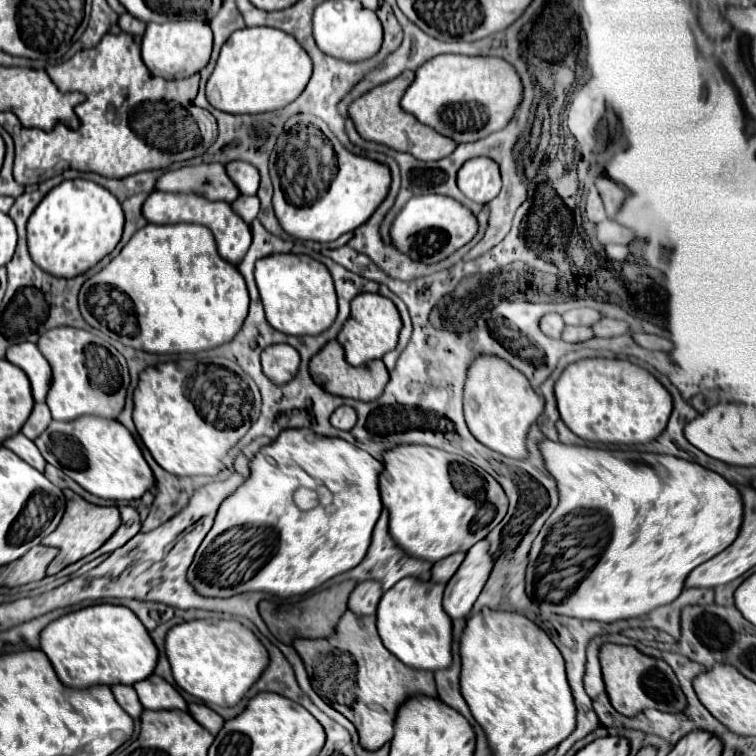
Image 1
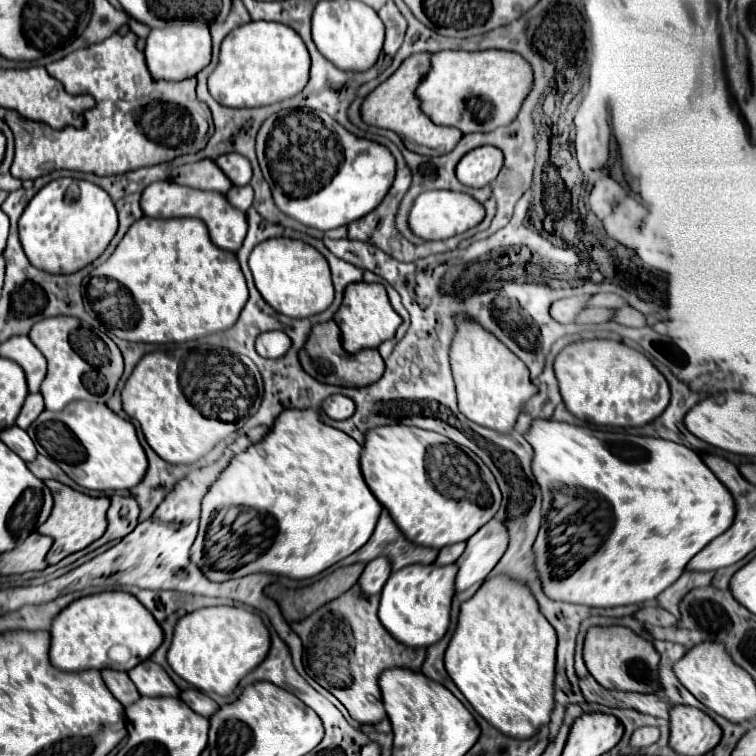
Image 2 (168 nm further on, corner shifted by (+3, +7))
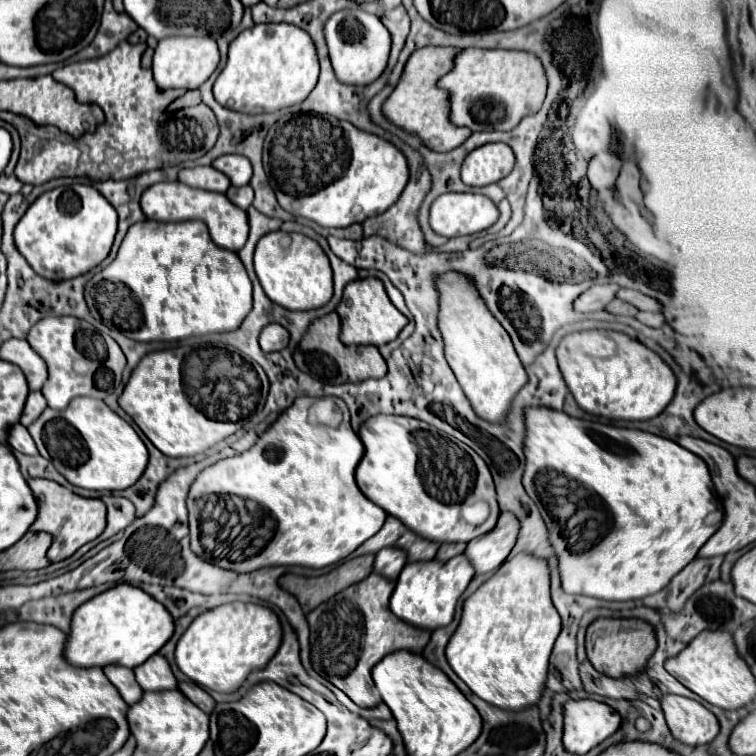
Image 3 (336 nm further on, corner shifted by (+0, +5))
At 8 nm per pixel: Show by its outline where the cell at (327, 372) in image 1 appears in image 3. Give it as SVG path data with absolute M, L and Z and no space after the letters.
M331 311L325 317L315 319L309 329L305 331L303 339L297 345L297 351L293 355L295 365L309 373L313 379L319 379L321 383L327 385L337 385L337 383L357 383L369 377L383 377L387 373L387 365L385 359L381 357L379 349L373 345L343 345L339 341L339 315L335 311Z

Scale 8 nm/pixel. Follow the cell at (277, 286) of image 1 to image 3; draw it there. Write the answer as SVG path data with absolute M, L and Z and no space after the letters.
M271 231L255 247L255 271L271 301L285 309L317 309L329 303L333 295L333 273L325 251L317 241L301 233Z

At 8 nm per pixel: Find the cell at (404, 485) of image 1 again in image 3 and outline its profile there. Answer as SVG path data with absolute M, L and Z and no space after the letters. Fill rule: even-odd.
M401 415L371 417L369 421L365 421L359 427L359 437L365 445L365 455L355 471L357 487L361 489L361 493L367 499L371 499L375 505L379 505L385 513L399 517L399 521L403 521L403 525L407 525L411 531L419 533L421 537L429 537L431 541L437 541L437 543L455 543L455 541L469 543L471 539L485 535L487 531L491 531L495 527L497 517L499 517L495 485L493 485L491 473L489 473L485 461L475 451L471 451L469 445L461 443L459 439L455 439L443 431L437 431L435 427L431 427L419 419L401 417ZM467 497L483 499L491 507L489 519L479 527L467 525L459 515L459 507Z

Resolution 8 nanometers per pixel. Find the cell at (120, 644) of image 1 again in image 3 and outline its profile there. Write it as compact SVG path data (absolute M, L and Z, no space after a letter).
M119 583L75 611L65 655L75 667L123 665L133 669L155 655L171 639L173 631L175 623L165 605L139 587Z

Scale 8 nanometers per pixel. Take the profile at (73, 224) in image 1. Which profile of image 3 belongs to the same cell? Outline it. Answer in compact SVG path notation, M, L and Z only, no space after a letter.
M73 183L67 187L55 187L51 191L45 191L35 199L35 205L27 209L27 213L15 227L15 245L19 253L27 259L27 263L33 267L33 271L39 273L41 277L73 279L77 275L91 271L109 255L115 233L117 233L117 211L113 209L113 205L107 203L107 199L91 185Z

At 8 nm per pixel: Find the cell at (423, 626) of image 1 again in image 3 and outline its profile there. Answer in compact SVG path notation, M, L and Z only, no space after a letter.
M463 553L451 557L445 563L439 563L437 559L407 563L403 567L403 571L397 579L397 587L391 595L391 611L399 619L403 619L415 627L421 627L421 629L435 631L439 627L445 627L453 621L457 601L463 595L463 591L467 589L473 575L475 575L475 569Z

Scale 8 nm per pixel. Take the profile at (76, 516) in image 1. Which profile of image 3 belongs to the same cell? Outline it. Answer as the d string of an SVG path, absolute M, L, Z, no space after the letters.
M27 479L31 493L35 493L35 501L39 501L39 517L31 525L31 531L45 531L53 537L51 547L47 551L49 561L61 561L71 557L81 545L99 537L105 529L105 503L101 499L85 499L63 485L49 479Z

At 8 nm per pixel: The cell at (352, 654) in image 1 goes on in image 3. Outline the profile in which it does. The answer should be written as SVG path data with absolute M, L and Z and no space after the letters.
M373 571L367 579L347 587L307 613L311 627L311 659L315 671L343 689L361 707L375 707L381 701L381 695L371 679L373 665L399 649L421 653L431 637L431 633L423 633L423 629L411 629L411 625L399 621L399 617L391 613L389 597L393 589L393 579Z

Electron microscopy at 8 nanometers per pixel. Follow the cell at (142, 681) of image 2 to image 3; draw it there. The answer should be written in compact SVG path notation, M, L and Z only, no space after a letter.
M155 653L143 665L139 665L135 669L135 677L137 677L137 681L139 681L143 691L177 689L177 679L175 679L175 675L171 671L171 665L159 653Z

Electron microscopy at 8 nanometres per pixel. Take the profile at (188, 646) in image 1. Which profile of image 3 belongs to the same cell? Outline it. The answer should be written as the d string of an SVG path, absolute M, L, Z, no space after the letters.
M235 601L201 613L179 639L175 661L197 685L219 693L233 693L243 685L251 671L267 665L277 653L281 639L283 629L279 617L269 607Z

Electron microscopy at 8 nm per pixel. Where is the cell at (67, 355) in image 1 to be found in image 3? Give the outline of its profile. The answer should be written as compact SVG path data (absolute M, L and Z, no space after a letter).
M45 317L31 327L27 341L49 367L49 379L45 381L41 393L53 409L65 409L69 401L79 395L105 399L107 391L115 387L115 381L117 385L121 383L121 373L125 369L123 351L119 345L111 343L109 353L105 339L95 331L95 327L85 325L77 317Z

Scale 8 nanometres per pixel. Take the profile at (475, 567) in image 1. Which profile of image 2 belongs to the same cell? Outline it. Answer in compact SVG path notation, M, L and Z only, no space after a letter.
M492 519L480 527L470 539L466 551L456 561L458 575L454 591L462 593L474 583L482 583L484 577L494 569L508 547L508 533L504 523Z

